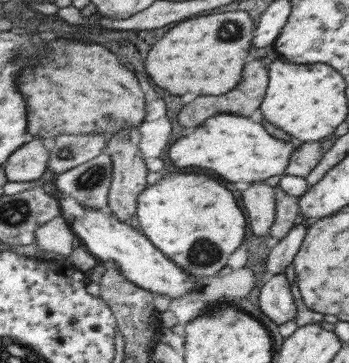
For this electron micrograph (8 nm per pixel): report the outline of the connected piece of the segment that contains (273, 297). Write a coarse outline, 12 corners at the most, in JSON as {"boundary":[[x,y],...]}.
{"boundary":[[284,274],[265,280],[262,314],[276,325],[294,321],[296,309]]}

